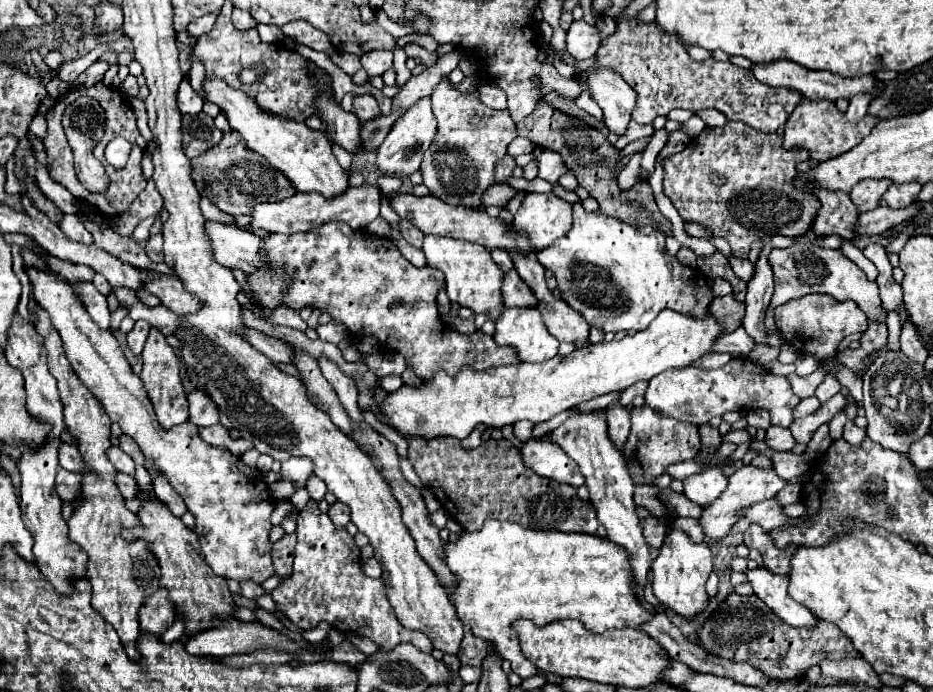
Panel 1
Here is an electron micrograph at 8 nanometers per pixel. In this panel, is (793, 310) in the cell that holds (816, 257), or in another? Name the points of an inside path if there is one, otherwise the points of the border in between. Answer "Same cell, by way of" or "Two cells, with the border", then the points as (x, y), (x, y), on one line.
Two cells, with the border (776, 307), (788, 301), (798, 299), (798, 297), (804, 297), (804, 295), (828, 294), (838, 301), (855, 301), (869, 320)

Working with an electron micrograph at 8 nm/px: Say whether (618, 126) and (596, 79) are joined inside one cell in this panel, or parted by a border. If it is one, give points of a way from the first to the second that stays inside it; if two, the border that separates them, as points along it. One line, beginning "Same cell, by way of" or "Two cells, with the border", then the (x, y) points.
Same cell, by way of (611, 103)

